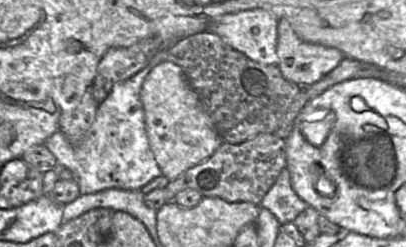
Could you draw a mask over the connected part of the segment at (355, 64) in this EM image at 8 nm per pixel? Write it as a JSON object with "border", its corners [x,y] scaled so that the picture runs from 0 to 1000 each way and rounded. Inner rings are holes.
{"border":[[[847,231],[847,239],[820,283],[778,336],[756,352],[754,381],[759,409],[781,393],[820,344],[852,324],[924,316],[946,328],[948,304],[956,287],[961,283],[938,275],[921,259]]]}

